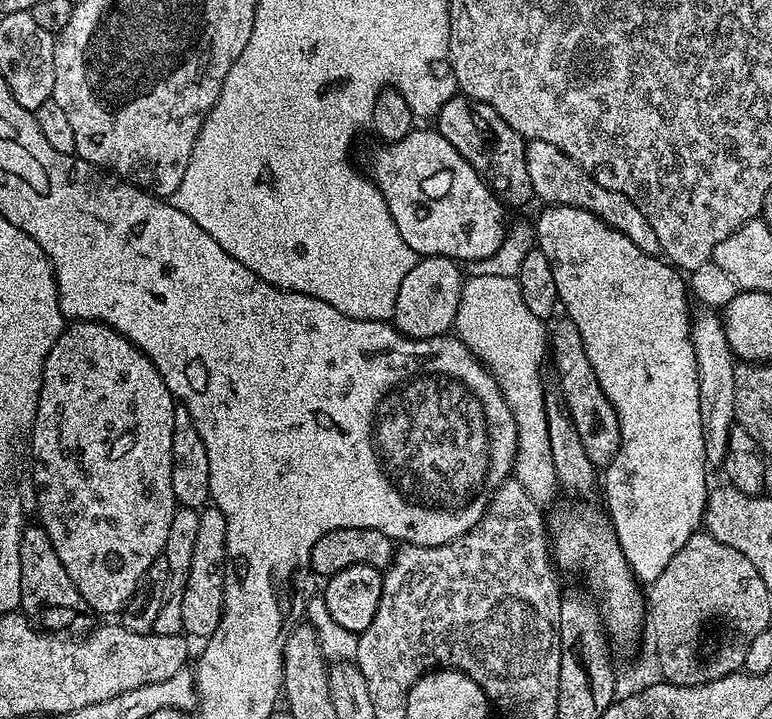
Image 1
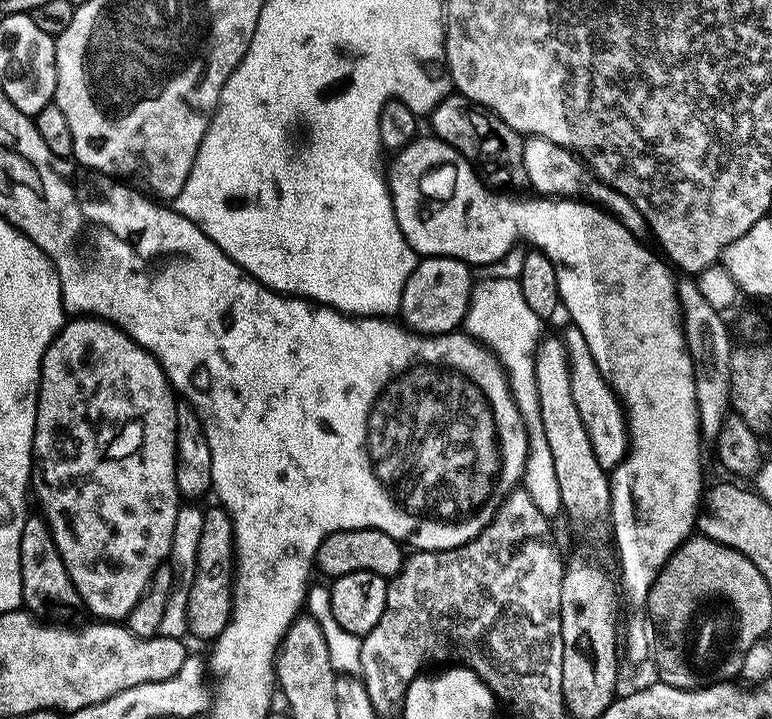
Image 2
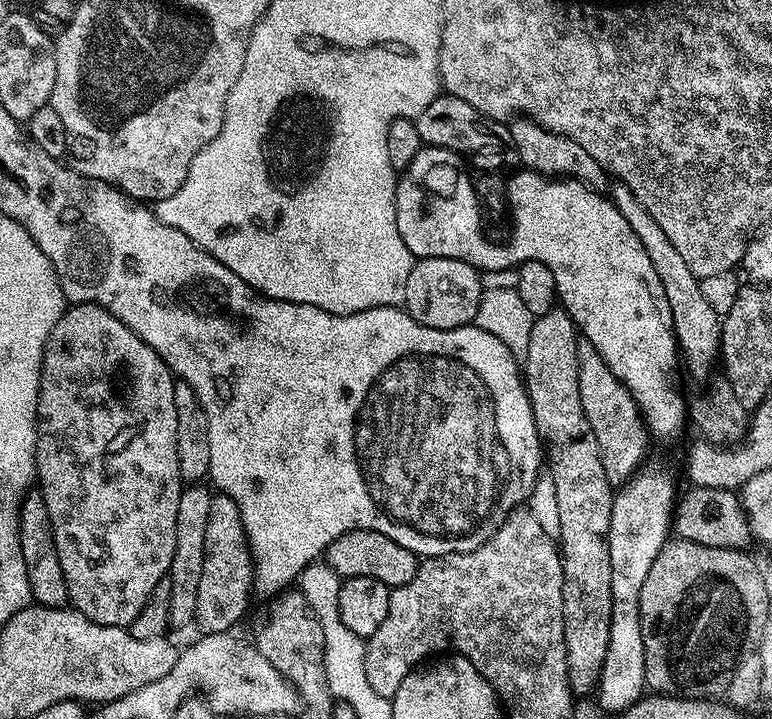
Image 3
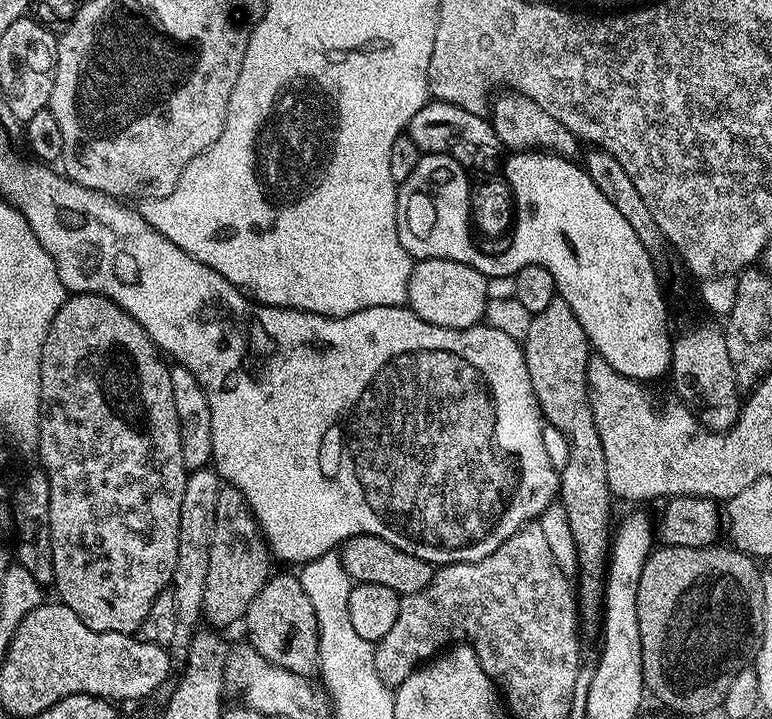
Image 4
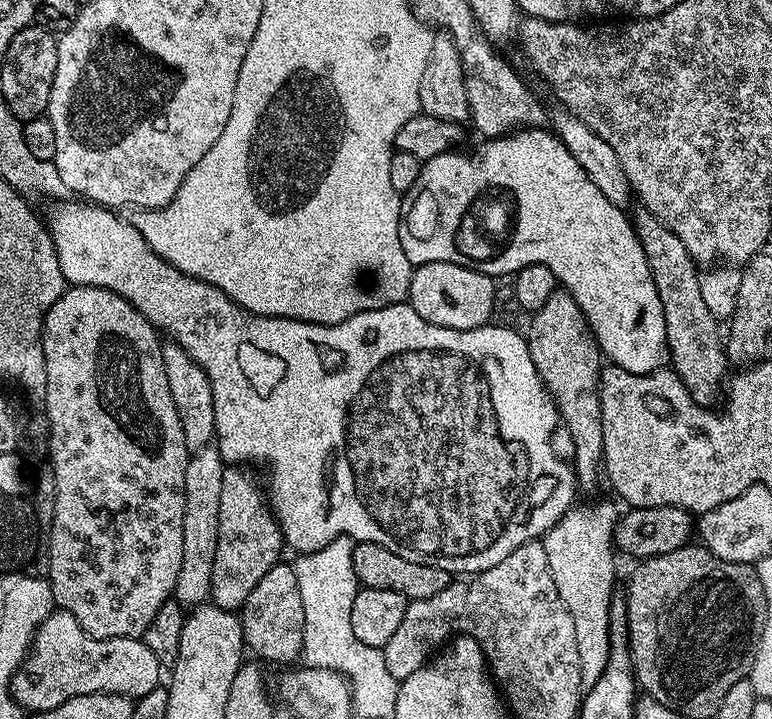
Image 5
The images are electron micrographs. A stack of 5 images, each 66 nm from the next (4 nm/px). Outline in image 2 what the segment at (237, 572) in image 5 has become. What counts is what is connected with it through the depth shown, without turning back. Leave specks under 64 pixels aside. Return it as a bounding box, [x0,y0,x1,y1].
[186,508,236,641]

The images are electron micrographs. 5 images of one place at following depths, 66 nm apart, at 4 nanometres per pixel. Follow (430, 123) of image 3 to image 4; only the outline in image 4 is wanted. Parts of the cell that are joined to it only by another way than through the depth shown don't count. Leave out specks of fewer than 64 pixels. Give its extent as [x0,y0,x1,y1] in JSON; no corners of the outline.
[406,100,502,170]

